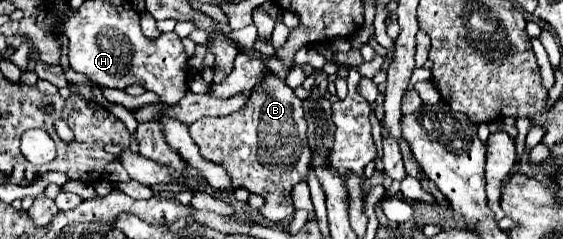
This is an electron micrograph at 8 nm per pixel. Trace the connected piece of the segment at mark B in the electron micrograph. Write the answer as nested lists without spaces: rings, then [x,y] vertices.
[[[271,76],[267,82],[255,86],[253,96],[241,110],[223,118],[201,118],[189,126],[189,132],[207,160],[227,168],[235,188],[247,188],[265,198],[265,204],[259,208],[265,222],[291,222],[295,212],[291,188],[297,182],[307,180],[311,150],[305,136],[307,120],[303,104],[281,78]]]

